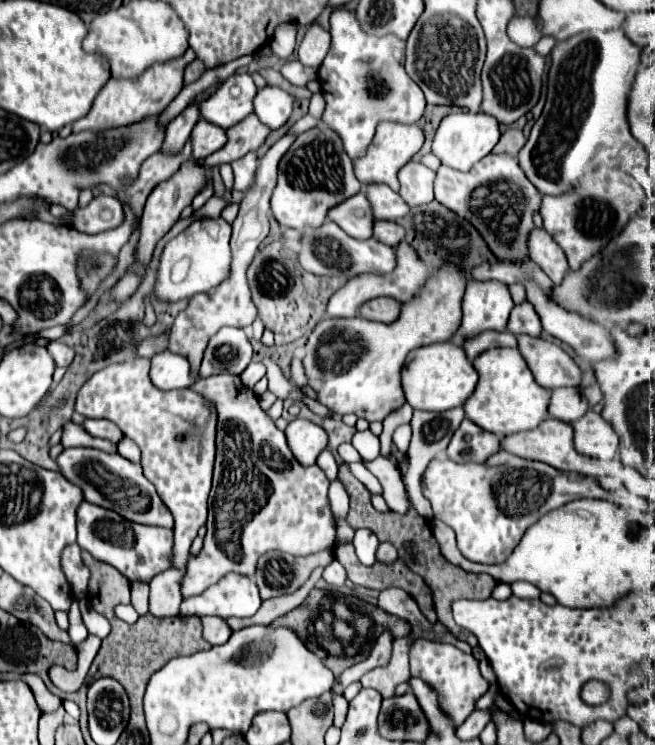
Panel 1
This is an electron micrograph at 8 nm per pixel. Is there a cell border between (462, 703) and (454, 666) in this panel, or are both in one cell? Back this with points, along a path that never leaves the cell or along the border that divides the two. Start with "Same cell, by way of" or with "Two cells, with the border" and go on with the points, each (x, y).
Same cell, by way of (459, 685)

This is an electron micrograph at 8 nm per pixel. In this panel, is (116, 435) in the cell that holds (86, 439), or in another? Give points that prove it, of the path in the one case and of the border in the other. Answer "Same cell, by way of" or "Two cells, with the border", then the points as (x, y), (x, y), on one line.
Two cells, with the border (82, 425), (86, 429), (86, 432), (88, 432), (88, 434), (91, 434), (96, 438), (101, 438), (102, 440), (109, 440), (111, 443), (117, 445)

